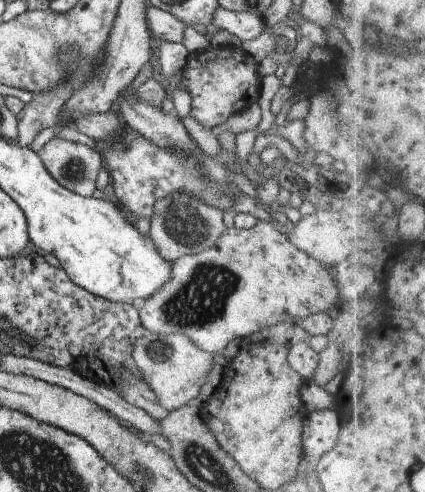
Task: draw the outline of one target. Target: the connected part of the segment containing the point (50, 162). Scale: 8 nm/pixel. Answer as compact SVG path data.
M53 137L37 152L55 182L82 197L97 195L97 171L103 165L99 151L70 140Z

